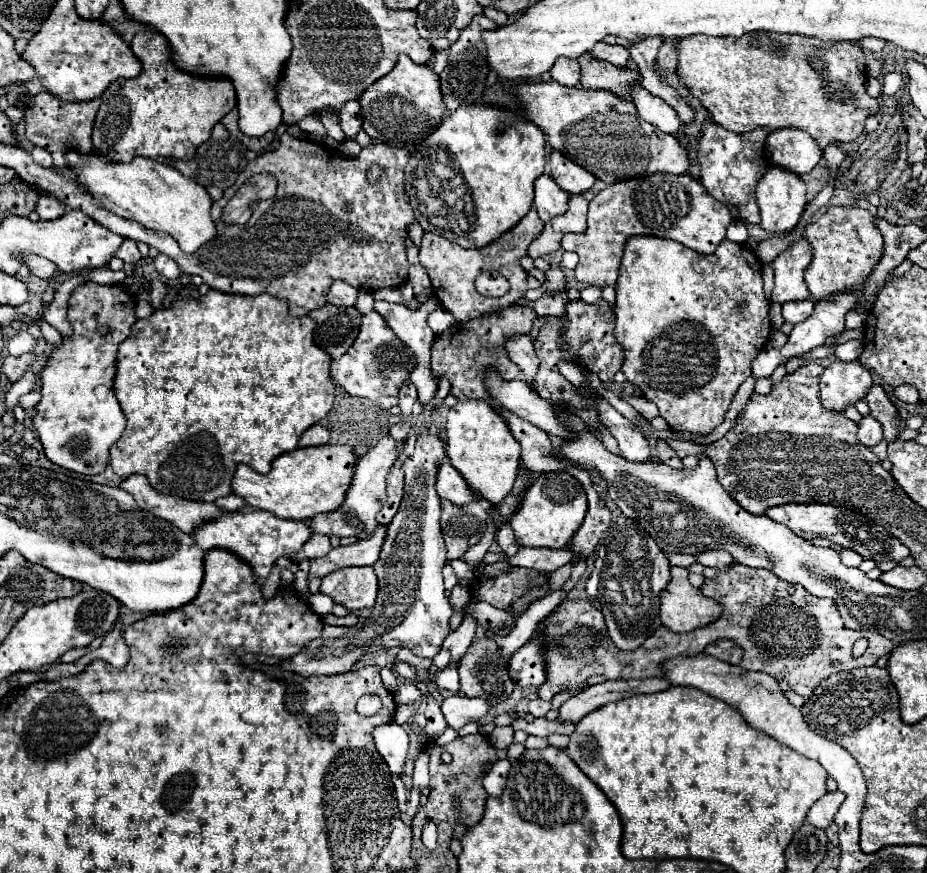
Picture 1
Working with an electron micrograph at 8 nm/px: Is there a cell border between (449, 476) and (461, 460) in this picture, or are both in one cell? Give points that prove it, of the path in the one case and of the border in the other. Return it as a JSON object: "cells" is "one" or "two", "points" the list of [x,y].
{"cells":"two","points":[[446,457],[452,463],[452,466],[460,471],[460,474],[464,476],[466,482],[479,494],[481,499]]}

